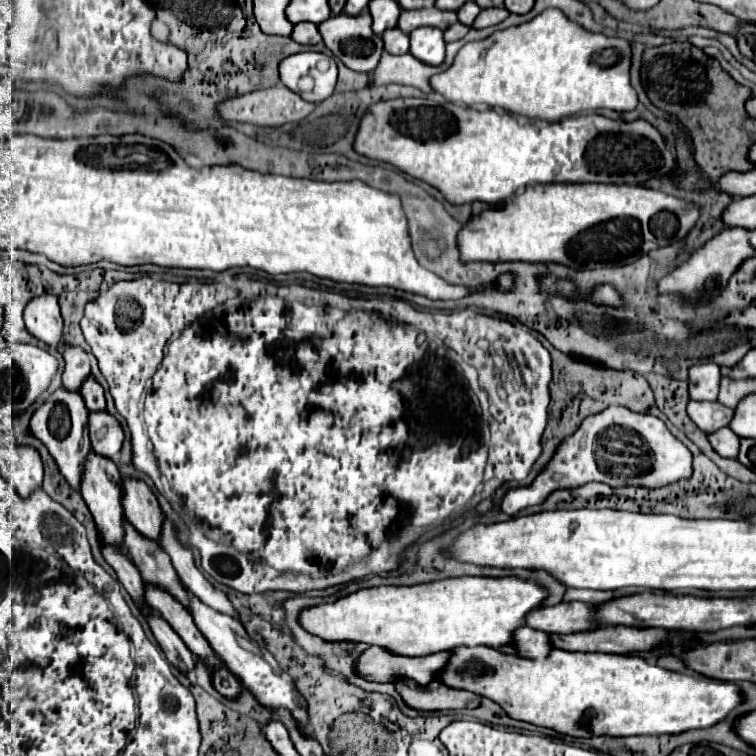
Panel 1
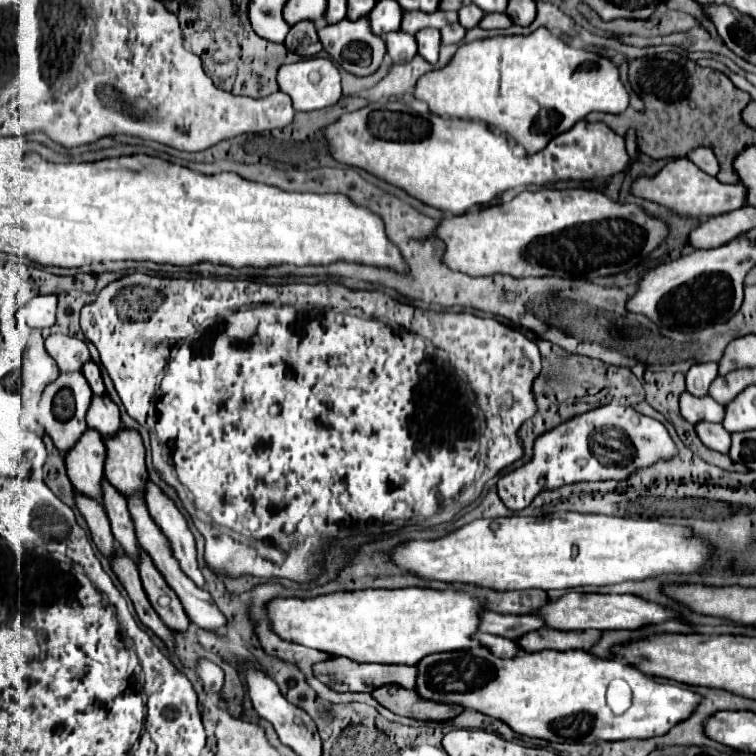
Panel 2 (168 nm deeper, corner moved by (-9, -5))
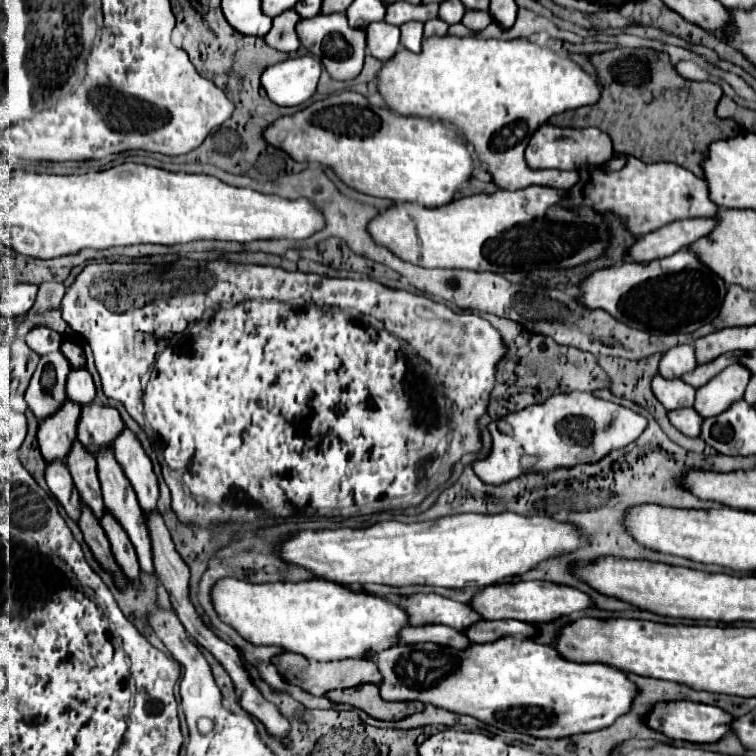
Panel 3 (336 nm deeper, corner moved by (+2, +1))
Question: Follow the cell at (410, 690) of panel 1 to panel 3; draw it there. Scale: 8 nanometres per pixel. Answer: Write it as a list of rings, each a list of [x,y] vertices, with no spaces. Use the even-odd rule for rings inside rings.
[[[360,684],[354,688],[326,692],[326,698],[334,704],[348,704],[358,710],[364,710],[376,720],[402,720],[410,714],[422,712],[422,702],[386,702],[378,694],[378,686]]]

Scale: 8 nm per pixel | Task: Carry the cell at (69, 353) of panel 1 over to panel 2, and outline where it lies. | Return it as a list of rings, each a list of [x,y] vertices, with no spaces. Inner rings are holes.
[[[51,334],[45,340],[47,352],[53,356],[61,372],[73,372],[73,370],[83,370],[83,364],[91,360],[89,348],[83,340],[65,336],[65,334]]]

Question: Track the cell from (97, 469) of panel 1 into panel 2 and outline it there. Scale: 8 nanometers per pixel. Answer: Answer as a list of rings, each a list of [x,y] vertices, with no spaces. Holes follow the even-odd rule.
[[[87,430],[81,440],[67,452],[65,456],[65,464],[67,464],[67,476],[73,482],[75,490],[83,496],[95,498],[97,502],[103,502],[103,480],[105,480],[105,460],[107,460],[107,448],[103,438],[95,432],[95,430]]]

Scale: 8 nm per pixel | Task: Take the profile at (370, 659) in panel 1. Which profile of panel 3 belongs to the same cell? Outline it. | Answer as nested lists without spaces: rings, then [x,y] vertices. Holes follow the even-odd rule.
[[[282,652],[272,658],[272,664],[278,668],[280,676],[294,686],[300,686],[312,696],[324,696],[328,690],[334,688],[352,688],[358,684],[380,684],[382,676],[376,668],[374,660],[362,660],[362,658],[346,658],[346,660],[336,660],[336,662],[316,662],[316,660],[306,660],[300,654],[292,652]]]

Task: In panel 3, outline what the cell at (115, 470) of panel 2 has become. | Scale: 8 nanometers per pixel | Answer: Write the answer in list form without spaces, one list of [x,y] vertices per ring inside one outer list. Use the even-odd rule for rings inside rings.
[[[92,402],[88,406],[82,406],[80,424],[76,426],[76,438],[94,454],[104,446],[110,446],[122,432],[122,428],[124,424],[116,408]]]

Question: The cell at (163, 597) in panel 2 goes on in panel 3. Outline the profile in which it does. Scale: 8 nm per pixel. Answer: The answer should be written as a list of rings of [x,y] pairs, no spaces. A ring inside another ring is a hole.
[[[106,512],[100,518],[100,524],[104,528],[104,534],[108,536],[116,564],[128,578],[136,580],[140,574],[140,566],[138,566],[138,558],[136,558],[136,552],[134,552],[134,546],[132,546],[128,534],[124,532],[120,522],[116,522],[116,518],[110,512]]]

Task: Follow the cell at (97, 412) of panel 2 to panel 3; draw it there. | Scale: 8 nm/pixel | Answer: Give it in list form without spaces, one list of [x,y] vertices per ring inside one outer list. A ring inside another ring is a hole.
[[[76,368],[68,374],[68,398],[78,404],[90,404],[96,398],[92,376],[86,368]]]

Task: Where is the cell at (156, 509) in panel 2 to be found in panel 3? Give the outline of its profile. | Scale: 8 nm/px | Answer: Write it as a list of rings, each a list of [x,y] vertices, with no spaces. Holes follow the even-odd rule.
[[[124,428],[124,432],[120,436],[116,436],[116,444],[112,444],[112,446],[114,446],[116,460],[122,464],[128,480],[132,482],[140,508],[144,512],[156,510],[158,482],[152,472],[152,462],[146,456],[136,434],[130,428]]]

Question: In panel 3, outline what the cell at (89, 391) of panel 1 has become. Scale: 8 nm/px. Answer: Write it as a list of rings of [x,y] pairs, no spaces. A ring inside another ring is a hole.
[[[64,338],[64,346],[60,348],[62,354],[68,358],[68,362],[74,366],[74,368],[82,368],[86,364],[86,358],[84,358],[84,348],[72,340],[72,338]]]

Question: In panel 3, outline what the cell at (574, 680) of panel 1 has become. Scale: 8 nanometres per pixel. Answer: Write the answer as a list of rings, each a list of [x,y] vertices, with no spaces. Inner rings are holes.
[[[502,636],[496,642],[472,644],[466,650],[454,650],[438,644],[396,644],[380,652],[380,656],[376,656],[376,664],[382,674],[378,688],[384,700],[418,700],[448,712],[472,716],[506,732],[522,732],[534,738],[564,738],[606,728],[630,710],[636,694],[636,686],[624,672],[606,664],[576,664],[564,660],[552,646],[536,644],[522,636]]]

